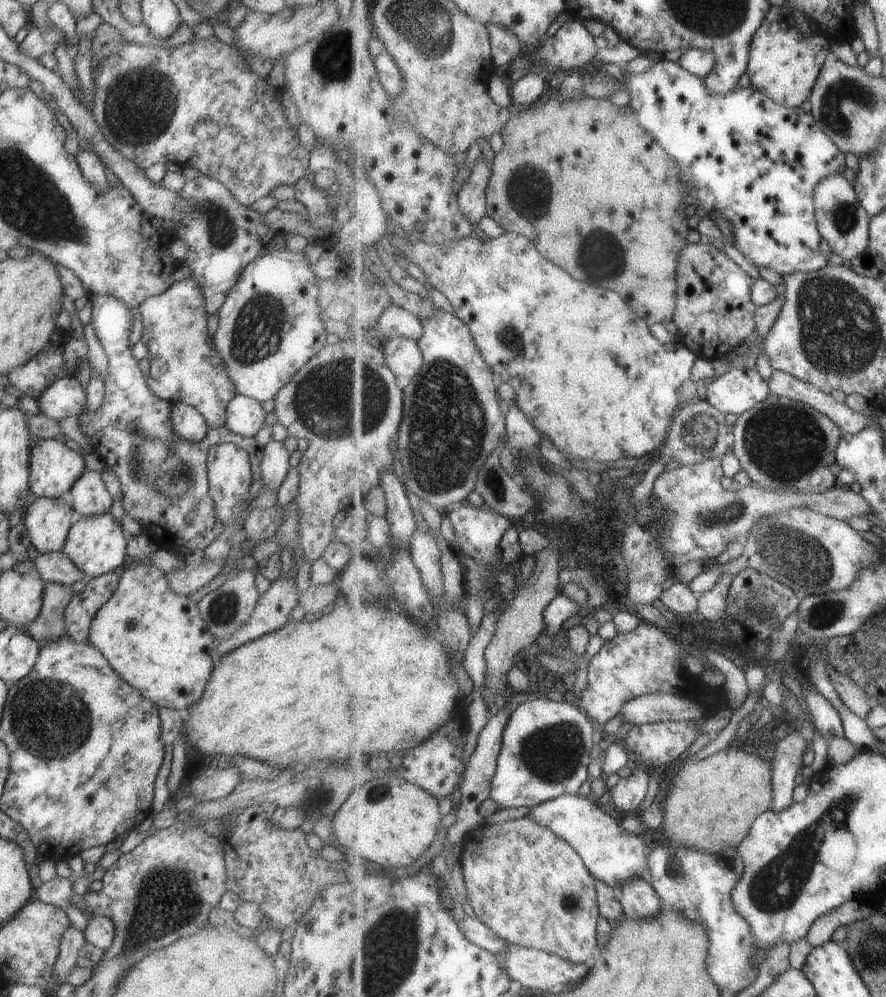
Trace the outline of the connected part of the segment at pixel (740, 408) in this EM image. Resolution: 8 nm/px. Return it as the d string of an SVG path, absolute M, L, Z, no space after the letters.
M734 368L716 378L706 388L706 400L723 414L734 414L737 418L753 409L757 404L764 402L770 396L768 380L758 372L757 368Z

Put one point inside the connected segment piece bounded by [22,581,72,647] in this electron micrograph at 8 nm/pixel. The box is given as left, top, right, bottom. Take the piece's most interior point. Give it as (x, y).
(49, 625)

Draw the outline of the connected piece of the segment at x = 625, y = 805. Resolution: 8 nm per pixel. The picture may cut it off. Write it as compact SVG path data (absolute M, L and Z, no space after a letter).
M642 767L633 772L629 778L622 778L612 792L613 805L623 812L639 809L641 802L647 798L649 790L649 770Z

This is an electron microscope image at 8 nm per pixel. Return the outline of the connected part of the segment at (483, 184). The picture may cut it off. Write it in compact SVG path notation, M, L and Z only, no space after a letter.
M481 156L475 162L469 178L465 178L459 193L461 210L473 220L476 226L480 220L488 216L486 192L493 176L493 163L488 163L485 157Z

